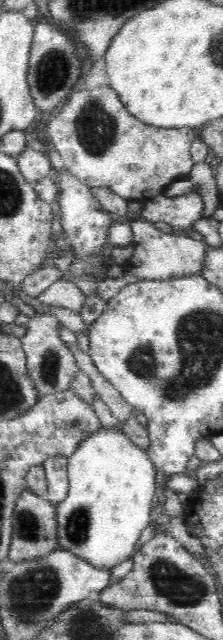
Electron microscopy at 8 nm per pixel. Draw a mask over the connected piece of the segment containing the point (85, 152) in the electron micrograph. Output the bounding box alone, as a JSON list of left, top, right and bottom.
[48,86,197,203]

